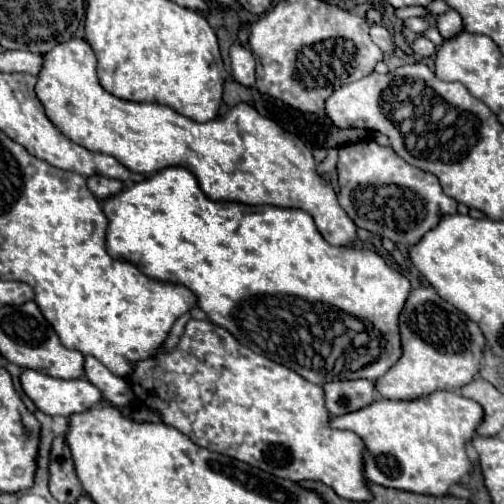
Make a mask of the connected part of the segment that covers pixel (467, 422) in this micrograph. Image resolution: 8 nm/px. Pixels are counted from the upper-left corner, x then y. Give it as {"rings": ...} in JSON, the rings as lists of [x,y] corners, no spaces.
{"rings":[[[435,391],[415,401],[379,399],[365,409],[333,417],[335,429],[349,429],[365,441],[365,475],[369,481],[421,495],[443,497],[471,473],[467,445],[483,421],[483,407],[455,391]]]}

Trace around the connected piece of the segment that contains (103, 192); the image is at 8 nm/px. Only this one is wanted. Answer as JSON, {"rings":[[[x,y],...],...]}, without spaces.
{"rings":[[[93,175],[87,179],[87,187],[99,201],[103,201],[103,199],[109,199],[111,195],[117,195],[123,189],[123,183],[115,181],[115,179],[101,177],[101,175]]]}

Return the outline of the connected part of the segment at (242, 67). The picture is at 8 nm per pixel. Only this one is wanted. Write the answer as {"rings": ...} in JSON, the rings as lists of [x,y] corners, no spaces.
{"rings":[[[233,43],[229,49],[231,67],[233,67],[233,79],[239,81],[245,87],[255,85],[255,57],[251,51],[247,51],[243,45]]]}

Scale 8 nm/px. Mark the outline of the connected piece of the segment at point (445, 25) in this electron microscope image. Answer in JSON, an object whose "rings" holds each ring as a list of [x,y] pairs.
{"rings":[[[451,9],[451,11],[437,17],[437,29],[441,31],[441,35],[445,39],[451,39],[451,37],[455,37],[457,33],[463,31],[463,19],[457,11]]]}

